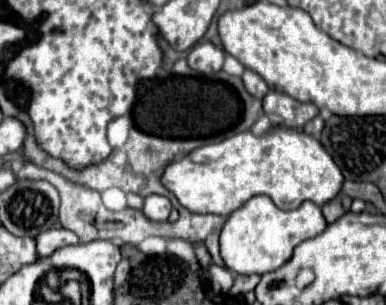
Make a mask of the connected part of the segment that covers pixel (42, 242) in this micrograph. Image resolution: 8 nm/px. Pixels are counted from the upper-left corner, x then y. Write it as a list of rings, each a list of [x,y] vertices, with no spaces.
[[[49,229],[37,237],[39,257],[49,257],[53,251],[67,245],[79,245],[79,237],[69,229]]]

